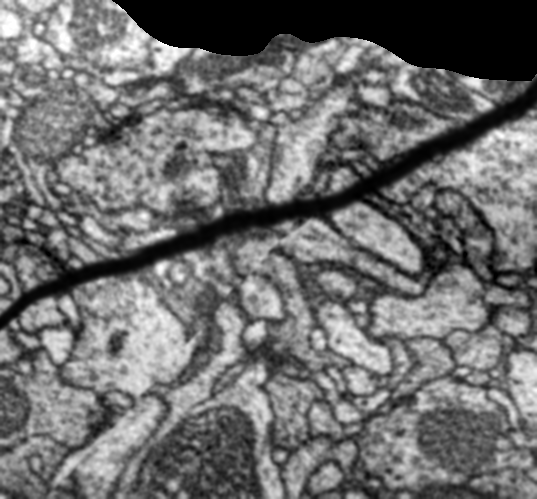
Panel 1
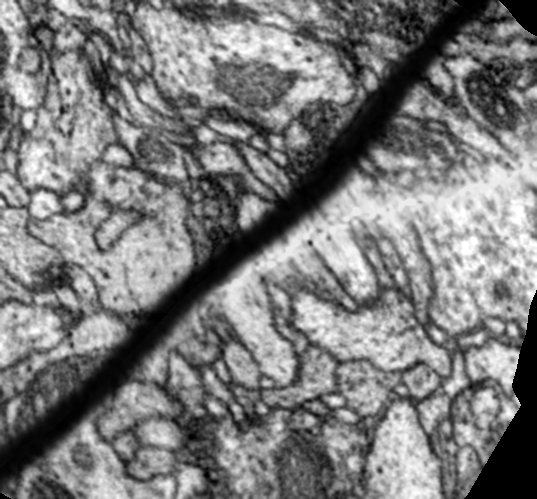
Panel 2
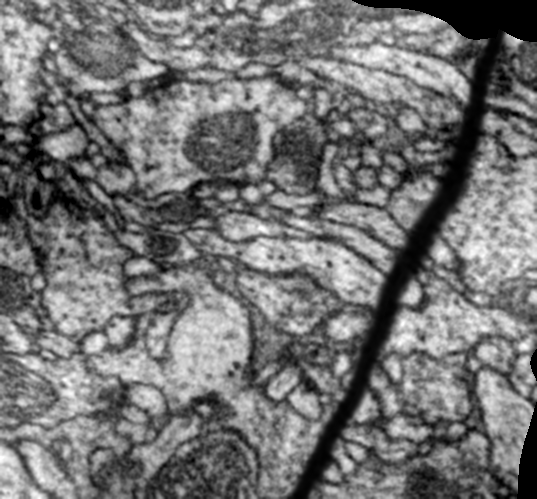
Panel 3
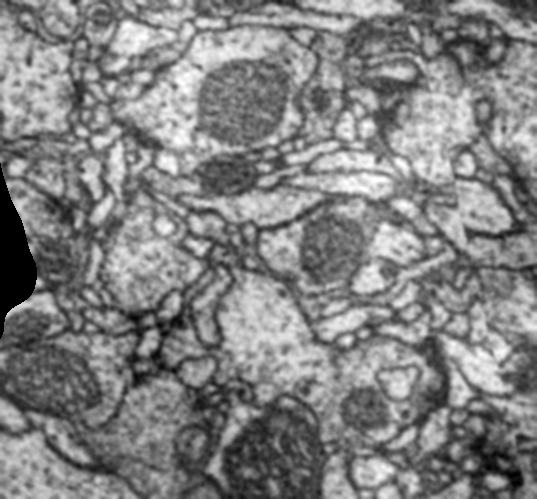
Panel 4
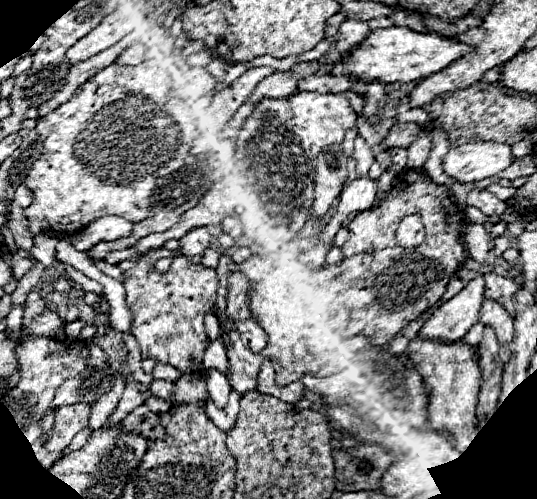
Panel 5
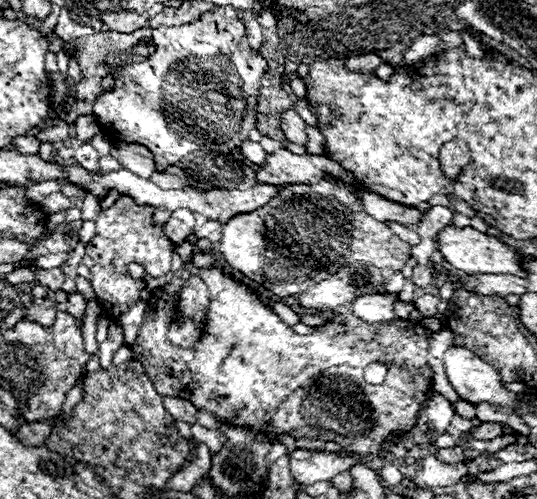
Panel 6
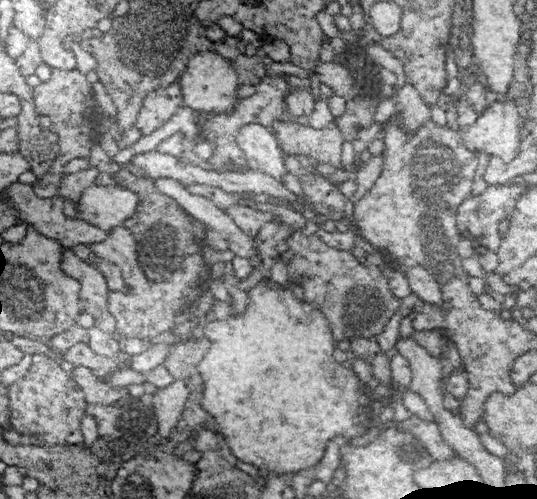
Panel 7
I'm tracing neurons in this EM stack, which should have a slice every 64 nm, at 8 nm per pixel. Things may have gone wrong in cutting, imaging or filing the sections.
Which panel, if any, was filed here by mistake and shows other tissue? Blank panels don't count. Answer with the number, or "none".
7

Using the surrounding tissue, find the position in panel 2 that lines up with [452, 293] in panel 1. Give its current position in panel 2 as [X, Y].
[384, 322]

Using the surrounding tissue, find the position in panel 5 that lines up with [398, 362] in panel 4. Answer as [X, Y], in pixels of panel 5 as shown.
[393, 223]

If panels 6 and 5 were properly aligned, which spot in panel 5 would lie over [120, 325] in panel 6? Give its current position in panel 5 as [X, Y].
[218, 375]

